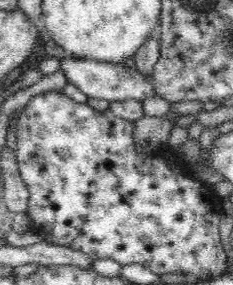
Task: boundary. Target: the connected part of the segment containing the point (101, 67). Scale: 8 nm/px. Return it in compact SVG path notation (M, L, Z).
M65 56L64 59L61 59L61 69L65 73L68 84L75 85L88 98L99 98L100 100L107 100L109 103L125 102L125 100L143 102L149 98L157 98L154 79L139 73L135 66L123 68L121 64Z

